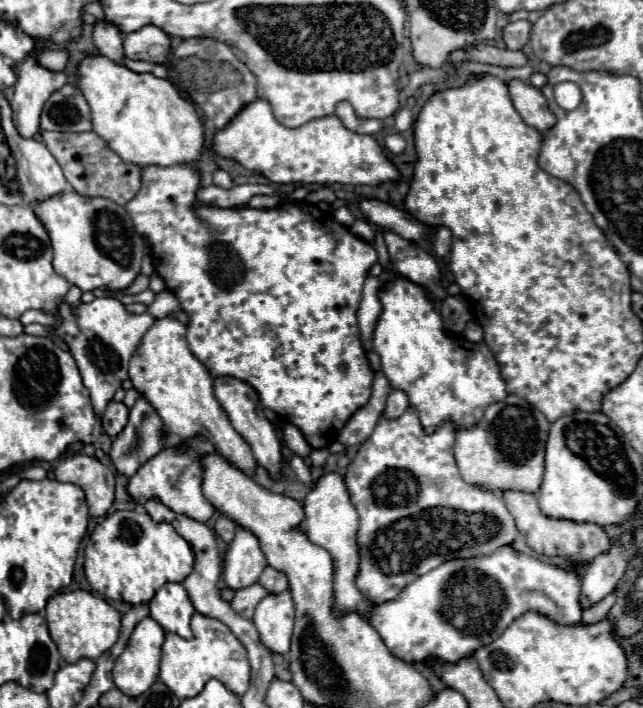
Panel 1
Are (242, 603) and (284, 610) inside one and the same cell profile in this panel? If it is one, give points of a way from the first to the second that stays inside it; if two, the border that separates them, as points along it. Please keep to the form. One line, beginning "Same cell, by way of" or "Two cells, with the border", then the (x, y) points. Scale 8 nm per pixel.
Two cells, with the border (252, 619), (255, 608), (257, 608), (261, 600), (268, 593)

